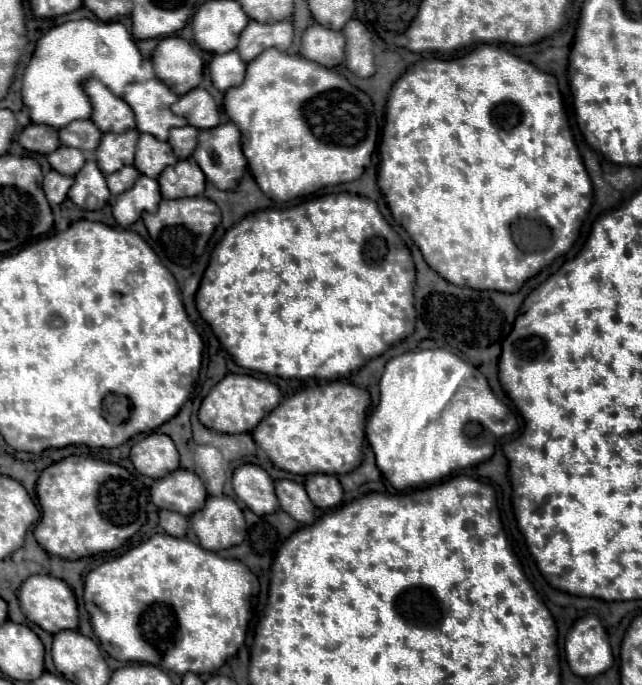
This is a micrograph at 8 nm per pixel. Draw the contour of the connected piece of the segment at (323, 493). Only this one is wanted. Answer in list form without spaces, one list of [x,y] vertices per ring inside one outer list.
[[[329,474],[307,476],[305,488],[307,488],[307,494],[311,496],[311,502],[317,508],[335,508],[343,500],[341,482]]]

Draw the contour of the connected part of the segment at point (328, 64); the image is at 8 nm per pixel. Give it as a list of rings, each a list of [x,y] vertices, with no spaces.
[[[321,24],[309,26],[301,36],[301,56],[325,68],[335,68],[343,62],[343,34]]]

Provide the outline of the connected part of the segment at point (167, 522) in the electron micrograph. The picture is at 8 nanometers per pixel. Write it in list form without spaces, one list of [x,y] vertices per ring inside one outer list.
[[[159,512],[159,526],[175,538],[183,538],[189,528],[189,520],[185,516],[179,516],[177,512]]]

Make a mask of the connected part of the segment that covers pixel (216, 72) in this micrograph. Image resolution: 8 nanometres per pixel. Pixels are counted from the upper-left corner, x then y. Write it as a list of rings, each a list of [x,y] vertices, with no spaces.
[[[235,50],[227,54],[215,54],[209,62],[209,74],[215,88],[233,88],[243,82],[245,64],[239,60],[239,54]]]

